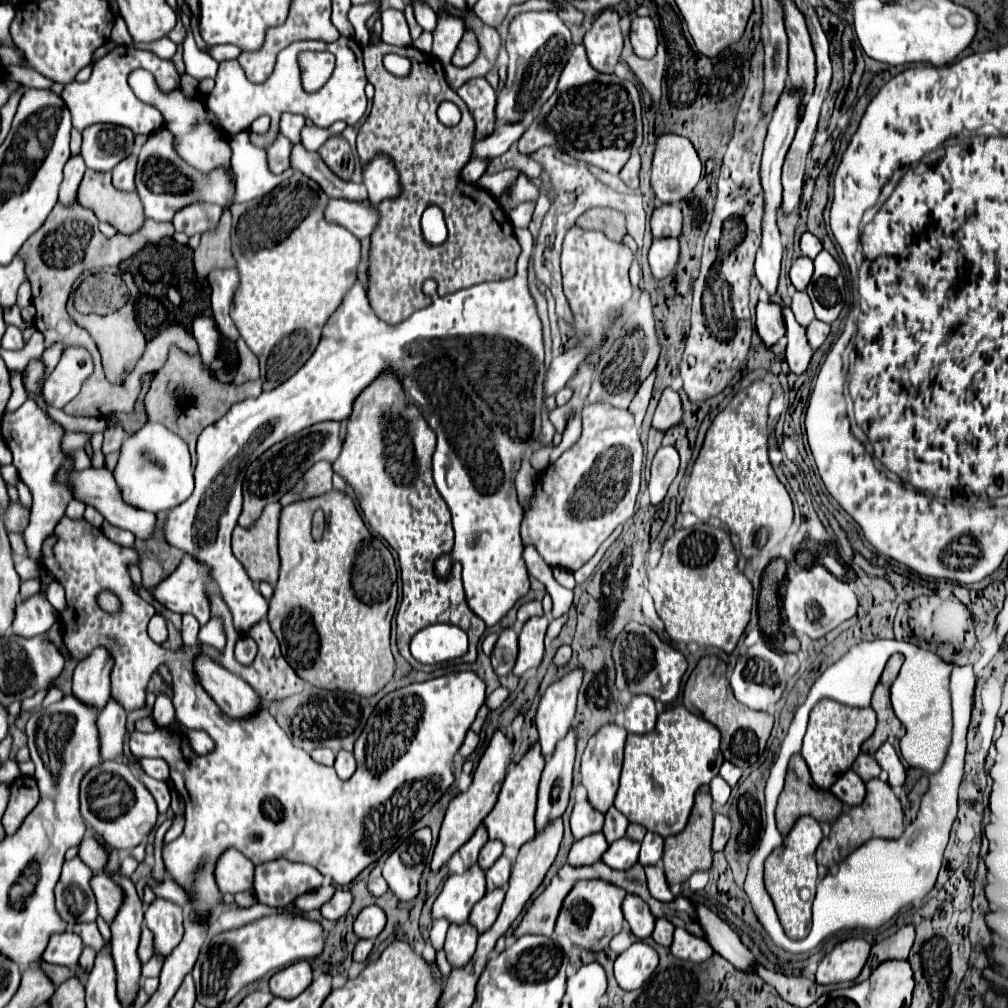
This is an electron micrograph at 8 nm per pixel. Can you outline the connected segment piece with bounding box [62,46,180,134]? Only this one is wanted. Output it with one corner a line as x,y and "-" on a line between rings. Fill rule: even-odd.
116,46
114,50
110,50
106,56
102,56
94,64
90,80
70,82
64,86
62,98
72,112
74,128
82,132
84,128
88,128
96,122
128,126
130,130
134,130
134,134
152,134
156,128
162,128
164,126
162,112
156,106
144,104
142,100
138,100
126,82
128,74
136,68
144,68
144,70
152,72
156,78
156,84
162,86
162,92
174,92
180,88
180,74
178,74
176,64
172,60
158,58
154,52
138,50
134,46

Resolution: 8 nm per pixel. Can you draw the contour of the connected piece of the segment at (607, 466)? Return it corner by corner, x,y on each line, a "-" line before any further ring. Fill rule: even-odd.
586,404
582,426
578,444
538,474
522,518
524,546
534,546
548,566
572,572
582,568
614,528
634,514
642,470
642,442
630,410

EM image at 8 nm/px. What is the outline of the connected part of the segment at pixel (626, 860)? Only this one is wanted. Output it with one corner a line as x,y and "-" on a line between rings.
620,838
606,850
602,860
610,868
628,870
638,862
638,852
640,852
640,844
636,844
634,840
628,840
628,838

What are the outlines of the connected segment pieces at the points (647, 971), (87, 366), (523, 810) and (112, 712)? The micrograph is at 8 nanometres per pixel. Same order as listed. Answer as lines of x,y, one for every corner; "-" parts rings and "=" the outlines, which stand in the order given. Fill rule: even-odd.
638,940
614,962
614,976
622,990
638,990
656,970
658,954
652,946
=
84,346
64,348
58,366
44,382
44,398
56,408
64,408
80,392
84,380
92,372
92,356
=
534,744
530,752
506,774
506,780
502,784
502,794
498,796
498,804
494,810
486,816
484,826
488,830
490,840
500,840
504,844
506,856
514,861
520,848
536,836
534,828
534,812
536,812
536,792
538,792
538,782
540,774
544,770
544,758
540,754
540,744
=
110,698
110,702
100,712
98,728
100,728
102,760
112,760
112,758
122,756
122,744
124,744
124,734
126,734
126,716
128,716
128,712
114,698

